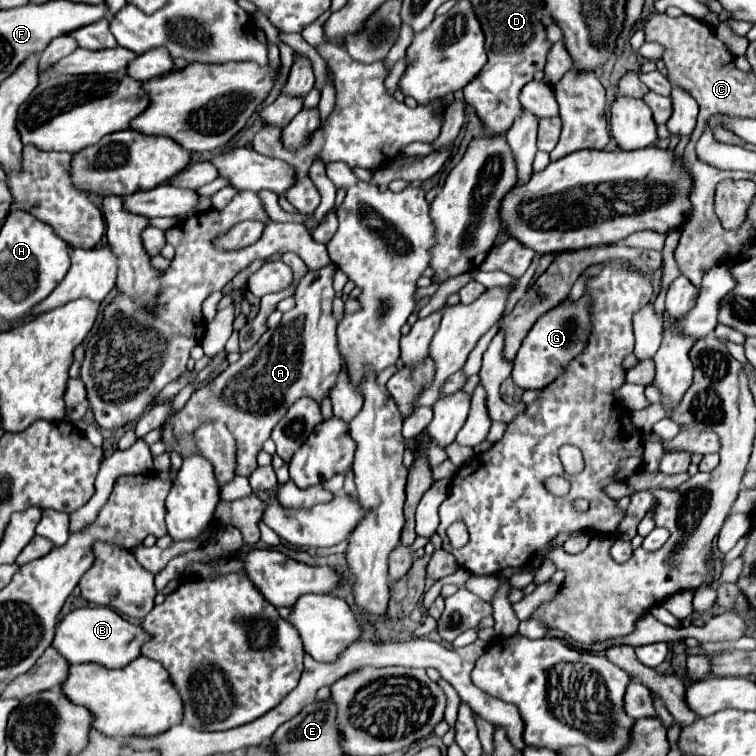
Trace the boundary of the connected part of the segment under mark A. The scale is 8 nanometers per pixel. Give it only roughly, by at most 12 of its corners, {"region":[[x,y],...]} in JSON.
{"region":[[330,264],[296,306],[170,418],[174,450],[220,420],[238,474],[290,404],[322,404],[342,368]]}

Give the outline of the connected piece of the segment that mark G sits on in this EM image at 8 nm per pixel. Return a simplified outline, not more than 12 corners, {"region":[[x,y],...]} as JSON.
{"region":[[588,300],[558,304],[526,334],[512,380],[542,390],[590,336]]}

